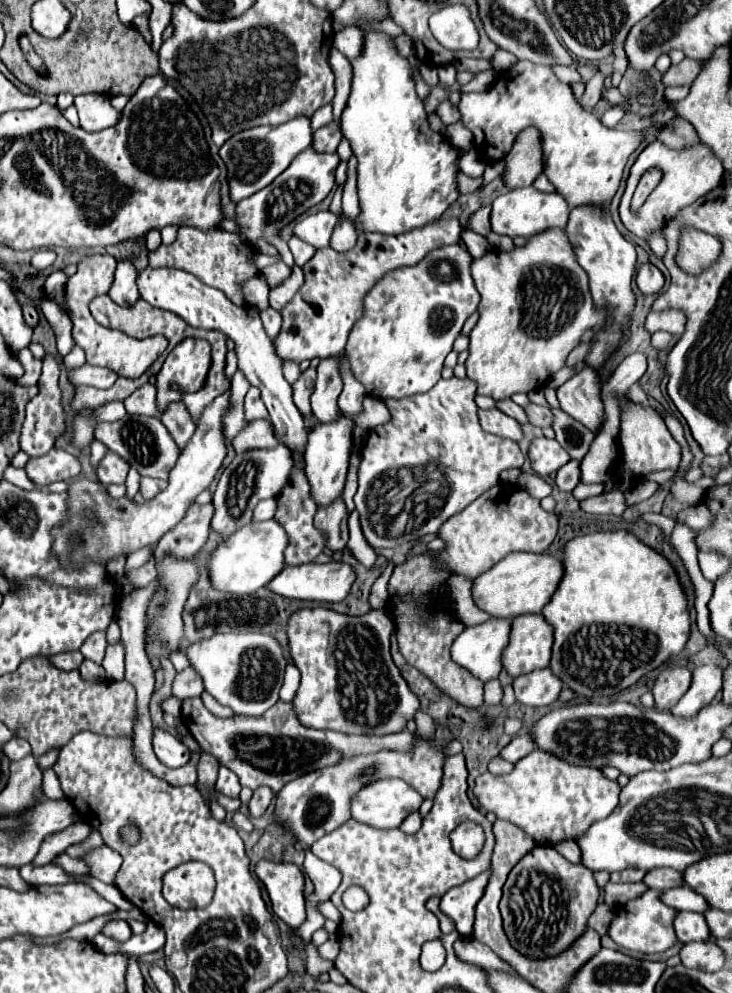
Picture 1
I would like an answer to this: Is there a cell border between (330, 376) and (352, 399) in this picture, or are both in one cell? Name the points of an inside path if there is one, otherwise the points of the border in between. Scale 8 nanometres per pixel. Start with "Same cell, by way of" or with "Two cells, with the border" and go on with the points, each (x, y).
Two cells, with the border (341, 413), (341, 410), (338, 406), (338, 398), (340, 397), (340, 394), (343, 390), (343, 374), (341, 371), (342, 360)

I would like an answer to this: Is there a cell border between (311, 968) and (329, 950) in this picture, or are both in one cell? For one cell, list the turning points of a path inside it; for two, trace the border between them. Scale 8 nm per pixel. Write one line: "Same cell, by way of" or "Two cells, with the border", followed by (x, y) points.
Two cells, with the border (317, 947), (318, 954), (320, 954), (320, 956), (322, 956), (324, 960), (330, 960), (330, 962), (333, 962)

